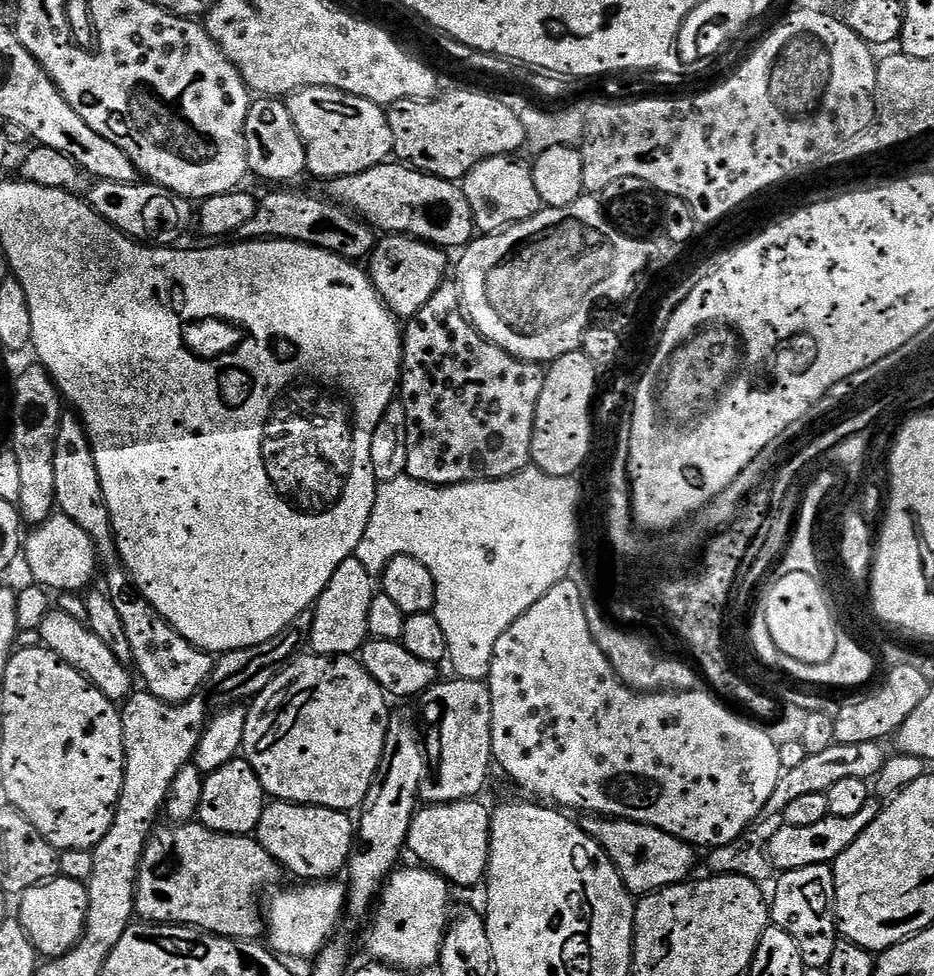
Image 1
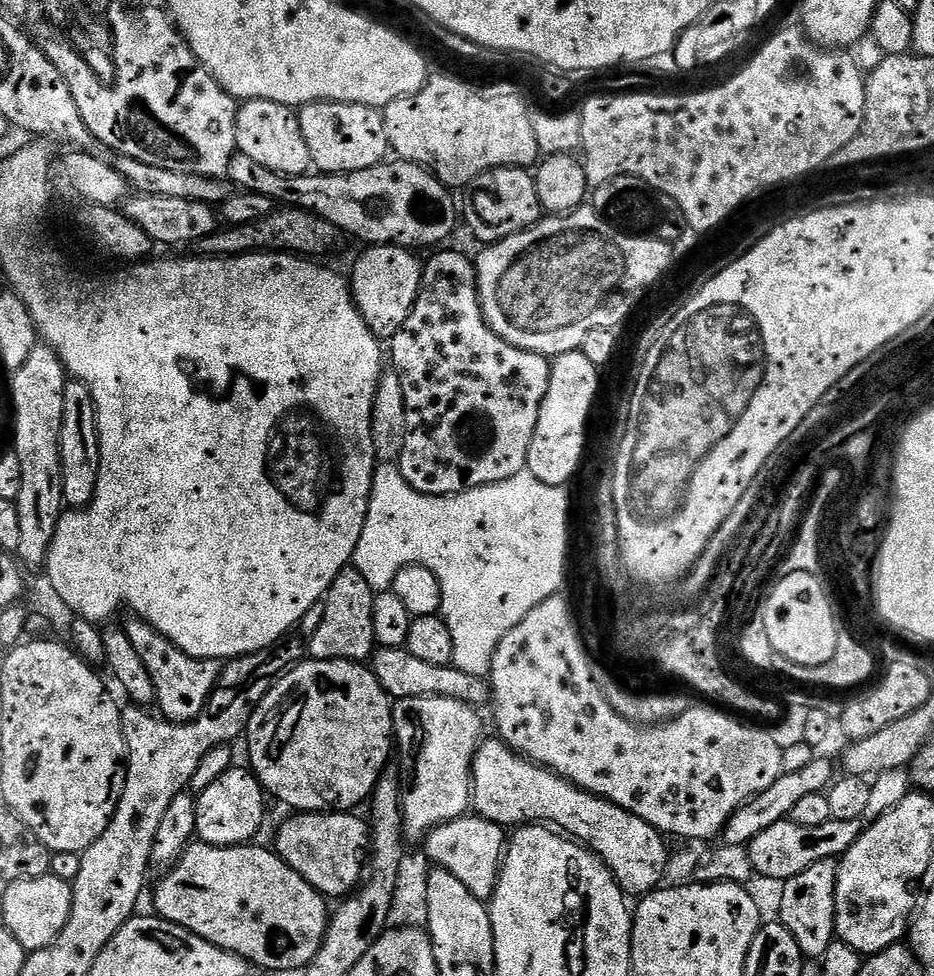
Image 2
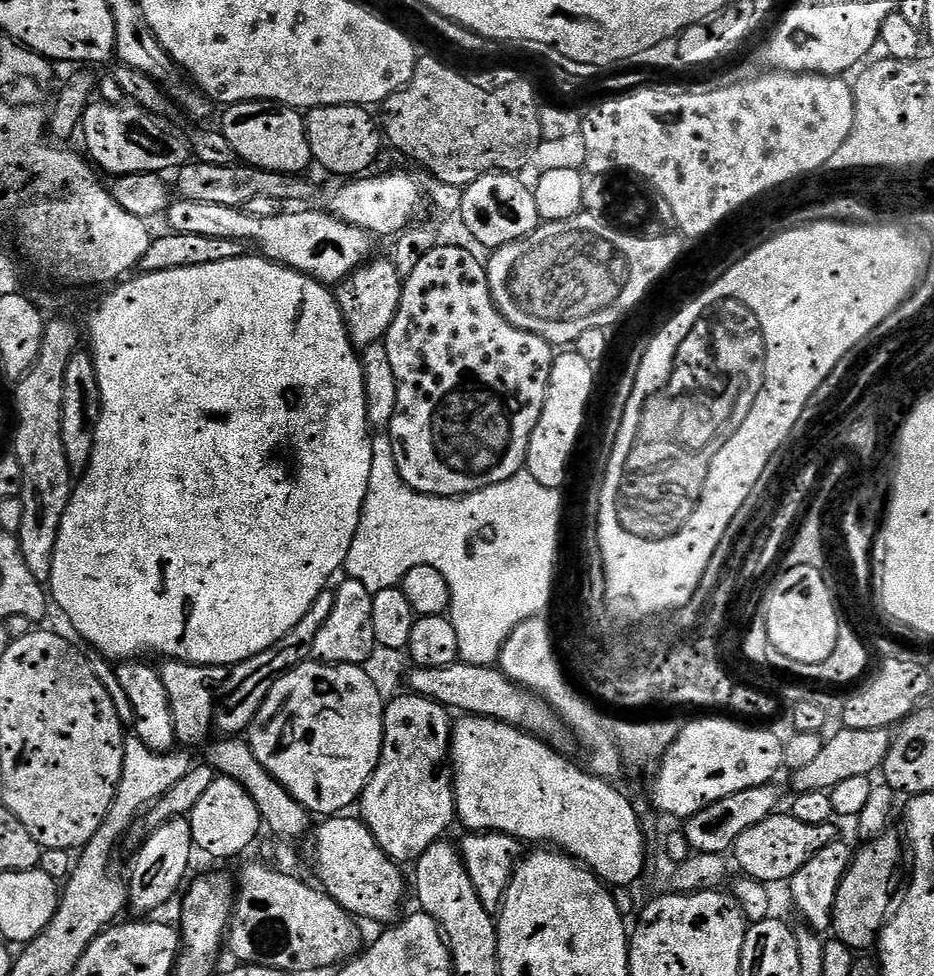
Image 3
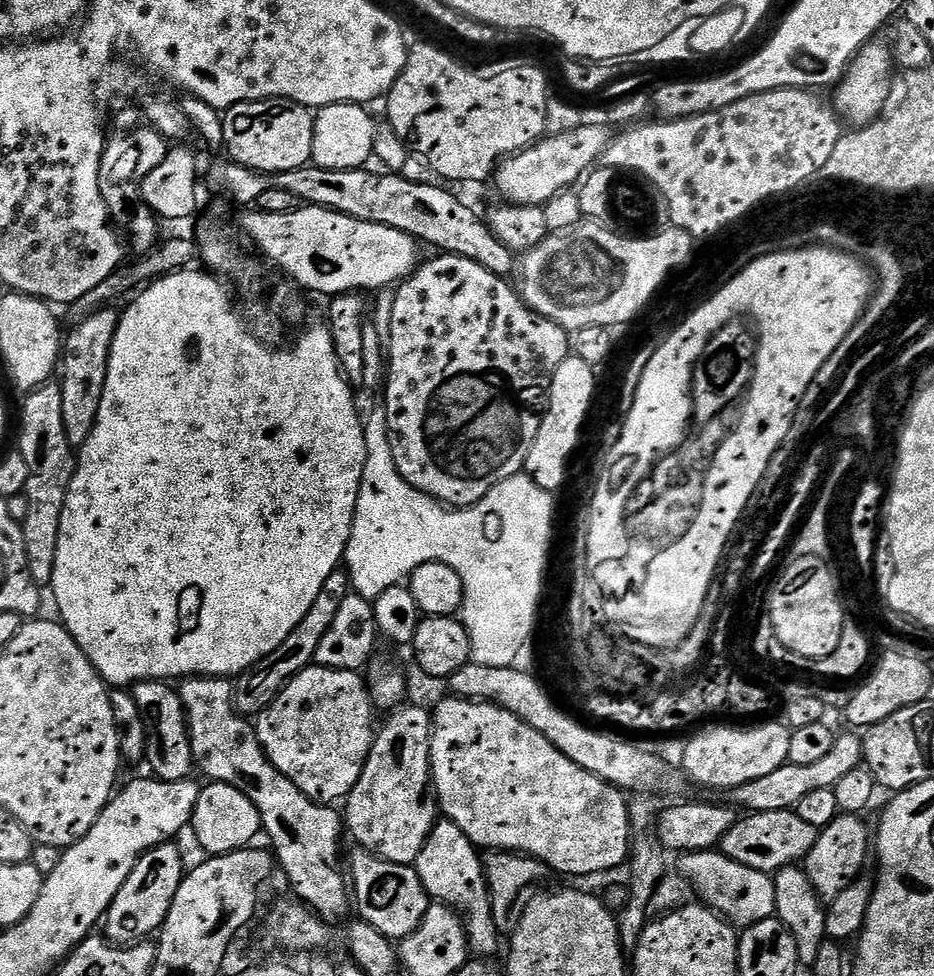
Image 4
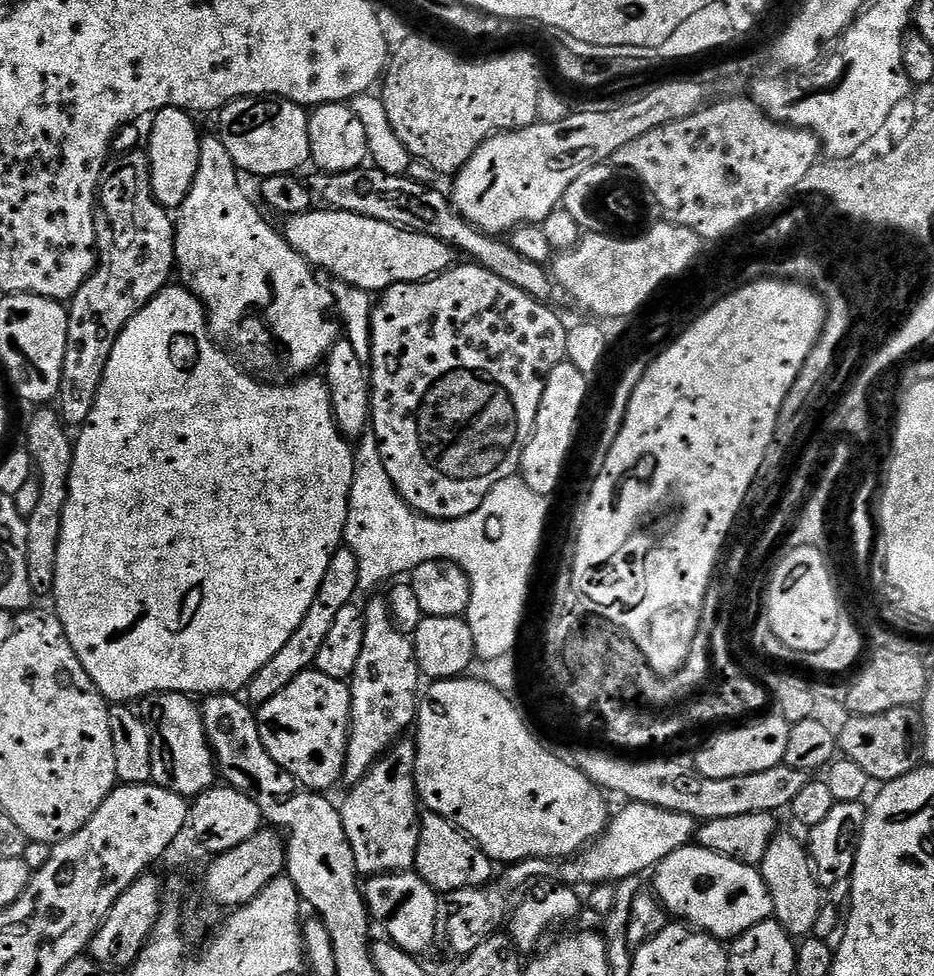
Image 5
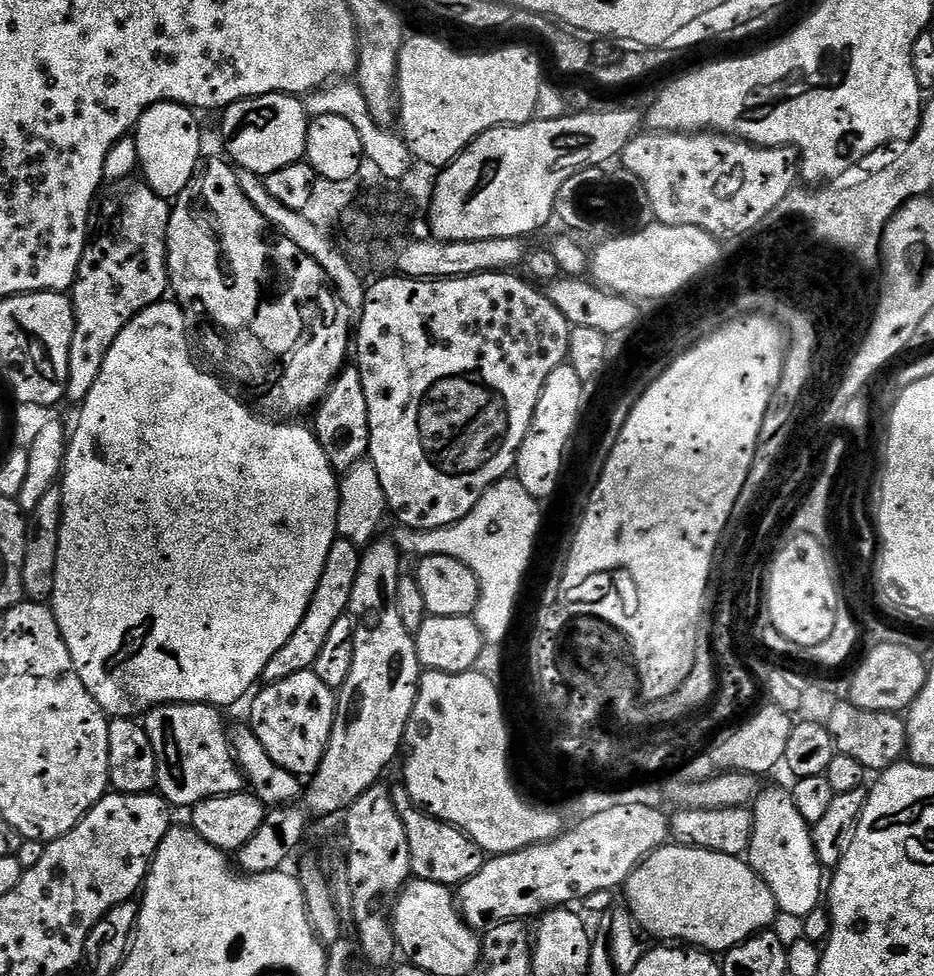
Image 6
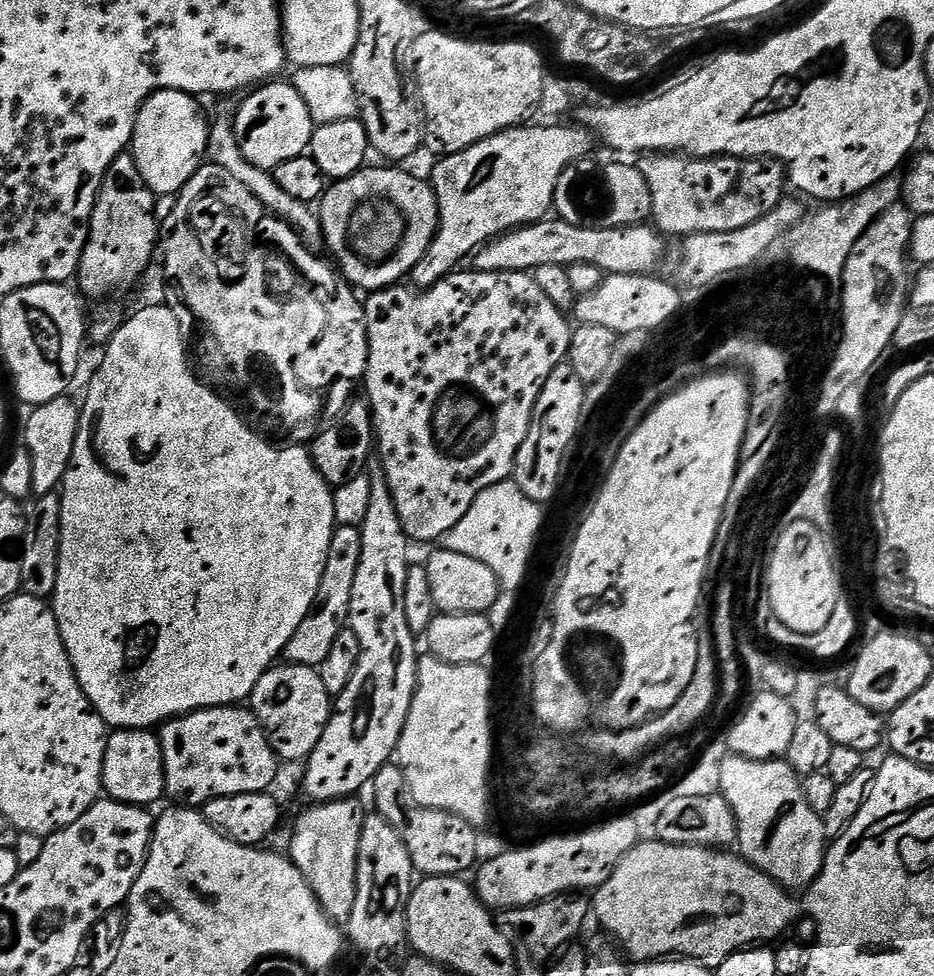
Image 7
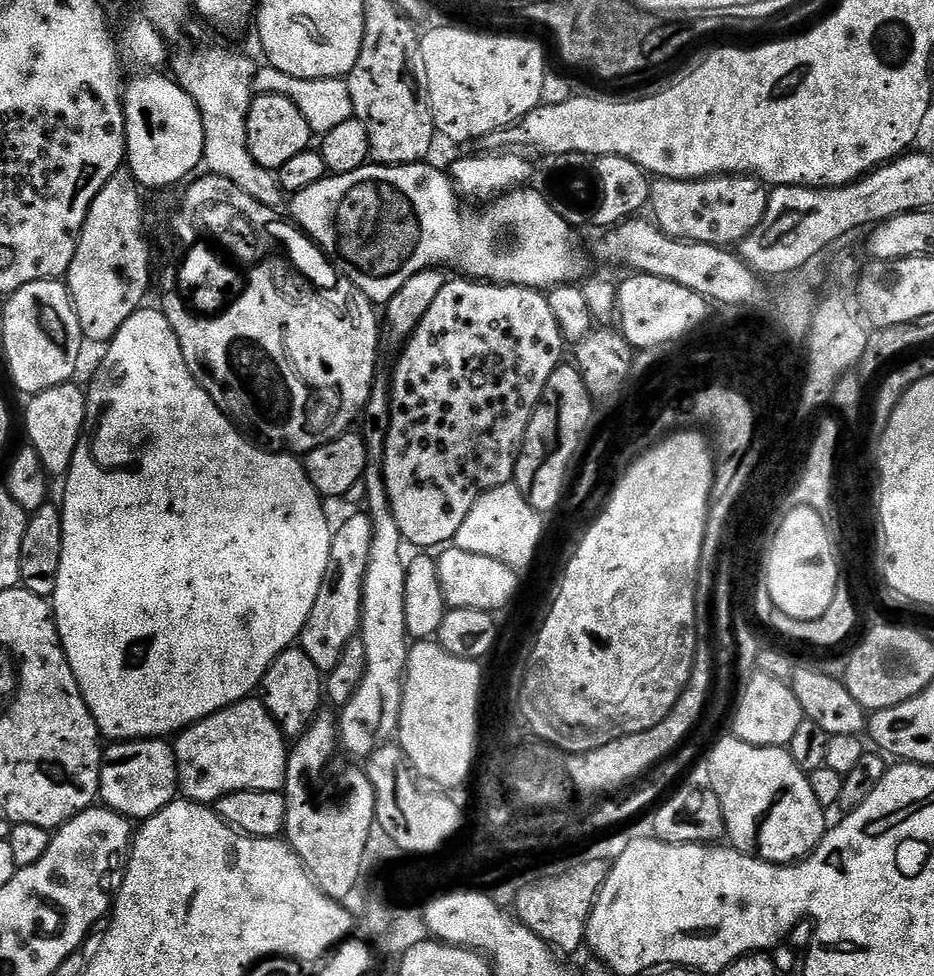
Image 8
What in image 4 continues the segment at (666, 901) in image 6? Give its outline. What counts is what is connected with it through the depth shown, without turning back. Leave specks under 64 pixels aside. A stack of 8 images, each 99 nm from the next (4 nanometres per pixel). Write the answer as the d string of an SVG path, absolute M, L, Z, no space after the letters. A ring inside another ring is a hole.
M719 850L689 852L679 860L679 871L692 883L693 893L733 925L757 924L776 916L776 885L769 873L750 870L750 866L726 858Z

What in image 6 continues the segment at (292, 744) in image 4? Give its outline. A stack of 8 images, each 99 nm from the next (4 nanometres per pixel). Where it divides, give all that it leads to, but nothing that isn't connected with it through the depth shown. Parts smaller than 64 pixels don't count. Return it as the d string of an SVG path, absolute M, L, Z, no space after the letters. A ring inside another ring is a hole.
M309 670L290 674L290 678L282 678L282 682L264 684L255 696L250 727L262 746L266 746L266 754L288 772L301 778L312 777L326 754L334 730L337 693L318 678L315 670Z

